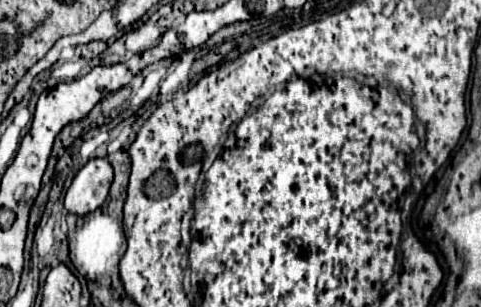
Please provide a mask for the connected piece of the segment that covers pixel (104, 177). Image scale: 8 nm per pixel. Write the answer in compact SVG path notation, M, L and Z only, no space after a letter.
M91 159L73 179L67 195L65 209L73 215L87 215L95 211L107 197L113 181L113 169L107 159Z

